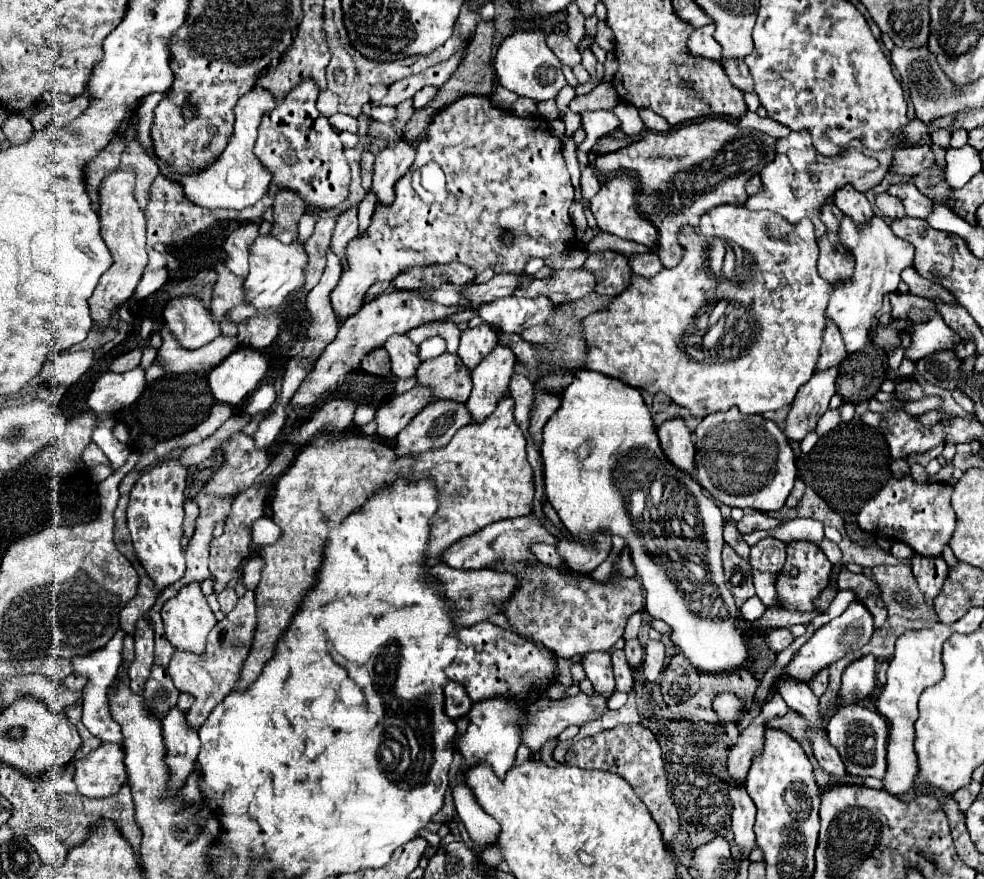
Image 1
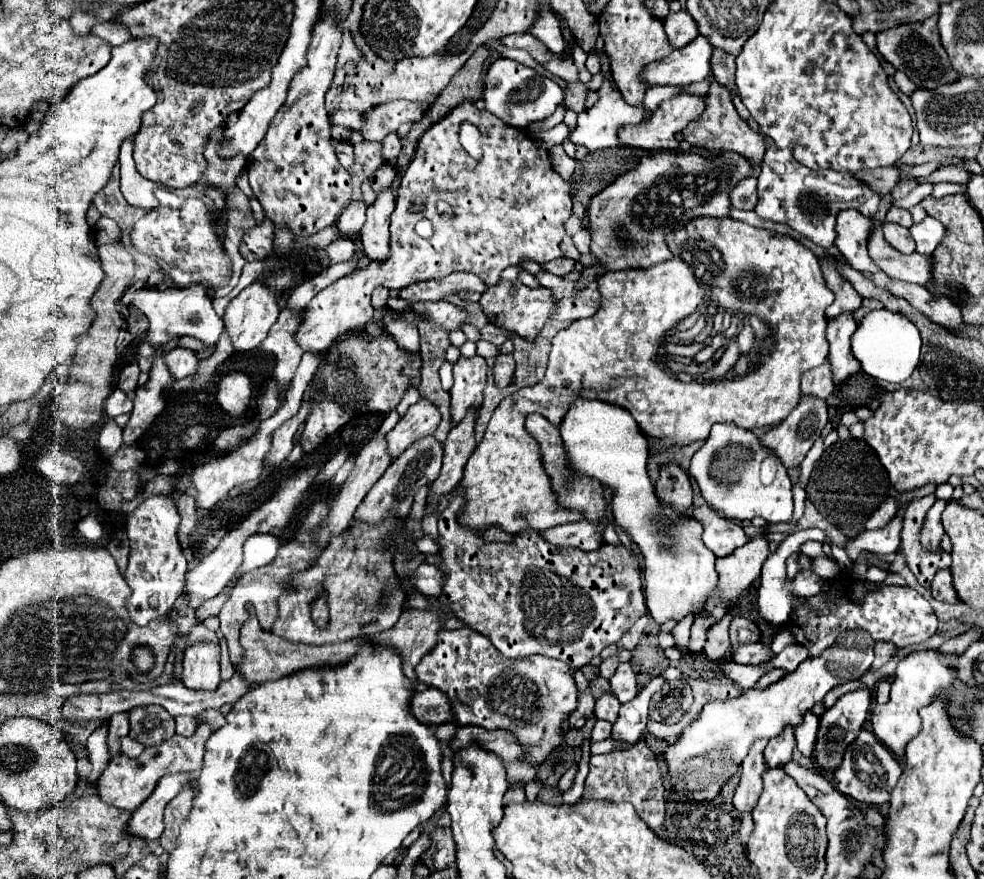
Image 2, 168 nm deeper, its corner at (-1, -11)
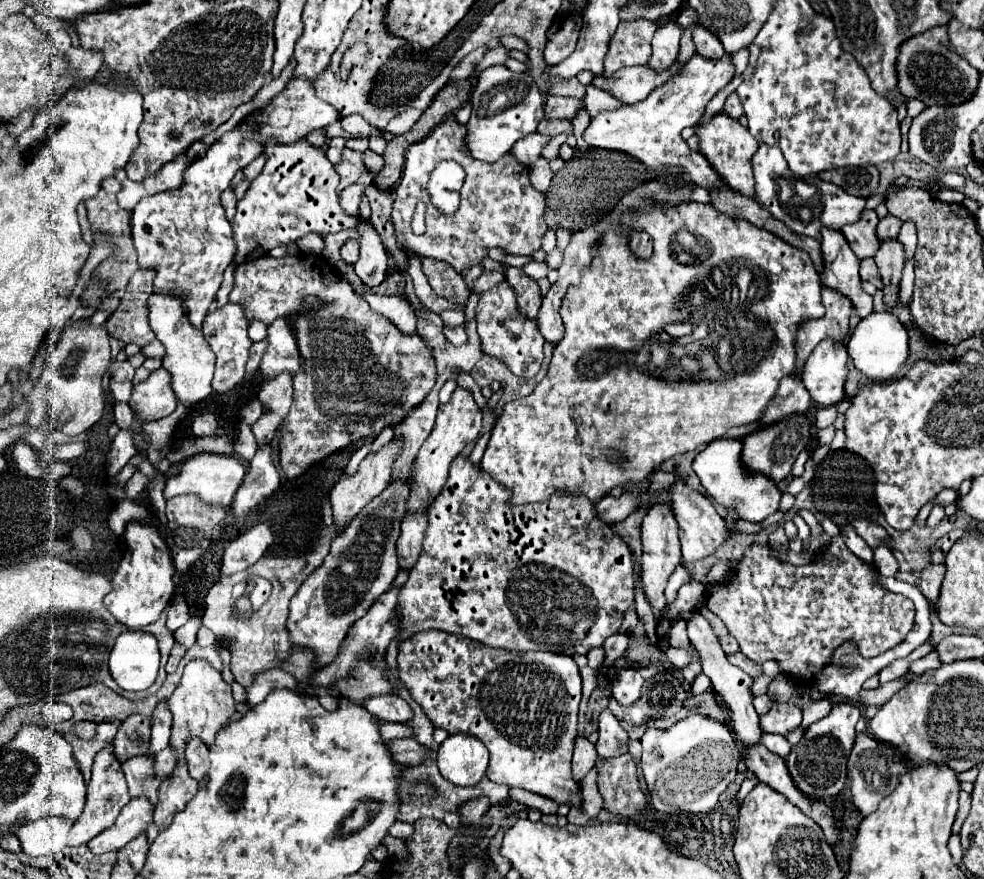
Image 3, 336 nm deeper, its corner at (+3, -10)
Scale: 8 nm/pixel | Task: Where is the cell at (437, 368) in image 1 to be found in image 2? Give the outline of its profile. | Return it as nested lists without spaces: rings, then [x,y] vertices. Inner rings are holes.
[[[421,397],[419,403],[409,407],[409,411],[401,417],[401,421],[387,435],[387,447],[389,447],[387,451],[391,459],[399,457],[421,435],[435,433],[439,423],[441,423],[439,407],[427,397]]]

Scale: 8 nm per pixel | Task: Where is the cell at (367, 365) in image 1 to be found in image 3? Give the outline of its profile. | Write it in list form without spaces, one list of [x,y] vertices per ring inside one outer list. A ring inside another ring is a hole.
[[[265,254],[261,260],[245,262],[235,270],[235,286],[229,294],[229,302],[245,306],[245,318],[265,324],[271,324],[275,318],[289,318],[289,322],[293,322],[293,334],[297,334],[297,348],[301,350],[303,362],[301,370],[293,376],[295,400],[281,426],[279,438],[279,464],[287,478],[301,476],[331,454],[353,452],[375,440],[383,428],[401,424],[411,410],[425,400],[437,380],[433,350],[423,338],[417,332],[401,334],[393,322],[373,312],[347,280],[337,276],[339,272],[331,270],[331,262],[323,256],[285,254],[271,258]],[[307,296],[315,296],[323,304],[297,314]]]

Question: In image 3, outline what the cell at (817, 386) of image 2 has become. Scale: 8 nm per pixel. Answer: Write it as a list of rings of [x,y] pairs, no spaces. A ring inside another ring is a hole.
[[[785,376],[779,382],[779,390],[773,396],[773,402],[769,402],[767,412],[763,414],[759,426],[767,426],[773,422],[779,422],[781,418],[787,418],[789,414],[803,414],[811,406],[809,392],[805,390],[801,378],[797,376]]]

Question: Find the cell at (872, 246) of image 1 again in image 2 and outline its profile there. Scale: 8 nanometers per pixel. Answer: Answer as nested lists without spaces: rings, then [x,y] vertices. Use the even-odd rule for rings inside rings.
[[[841,313],[827,321],[827,341],[829,341],[829,361],[833,365],[835,381],[841,383],[855,375],[861,369],[861,363],[853,359],[851,337],[857,329],[857,321],[853,313]]]

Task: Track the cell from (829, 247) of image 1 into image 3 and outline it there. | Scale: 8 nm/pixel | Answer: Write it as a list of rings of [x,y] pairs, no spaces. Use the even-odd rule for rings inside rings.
[[[823,288],[823,306],[827,312],[821,318],[805,320],[797,330],[797,376],[801,376],[805,360],[819,342],[825,338],[833,342],[845,342],[849,336],[849,316],[853,312],[851,302],[843,294]]]

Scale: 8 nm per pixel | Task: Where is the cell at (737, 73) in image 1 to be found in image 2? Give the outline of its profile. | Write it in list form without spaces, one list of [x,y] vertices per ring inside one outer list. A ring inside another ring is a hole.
[[[713,49],[713,57],[711,57],[711,69],[713,69],[713,77],[727,87],[729,91],[735,91],[735,57],[721,51],[721,49]]]

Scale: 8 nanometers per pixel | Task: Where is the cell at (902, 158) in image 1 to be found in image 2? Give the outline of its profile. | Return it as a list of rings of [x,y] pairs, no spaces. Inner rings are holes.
[[[879,167],[873,171],[857,171],[855,177],[861,179],[863,183],[867,183],[879,195],[891,193],[895,189],[895,185],[899,185],[903,179],[899,167]]]

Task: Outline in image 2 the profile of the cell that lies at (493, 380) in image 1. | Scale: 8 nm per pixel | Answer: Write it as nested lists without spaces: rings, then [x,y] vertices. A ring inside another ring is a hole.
[[[479,409],[477,411],[469,411],[469,415],[457,423],[451,433],[447,435],[445,441],[445,455],[443,455],[443,469],[439,473],[439,477],[433,481],[431,485],[431,493],[429,493],[429,509],[433,509],[437,505],[437,499],[445,493],[449,493],[463,477],[463,467],[467,463],[467,459],[471,457],[471,453],[475,451],[475,425],[479,419]]]

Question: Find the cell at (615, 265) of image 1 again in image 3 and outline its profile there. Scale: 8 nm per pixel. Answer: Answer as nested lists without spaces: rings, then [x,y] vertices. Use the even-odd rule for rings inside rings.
[[[507,268],[505,270],[505,280],[509,286],[513,286],[517,294],[517,306],[521,306],[521,314],[525,318],[537,318],[537,312],[541,308],[541,296],[539,296],[539,286],[535,280],[523,274],[521,268]]]

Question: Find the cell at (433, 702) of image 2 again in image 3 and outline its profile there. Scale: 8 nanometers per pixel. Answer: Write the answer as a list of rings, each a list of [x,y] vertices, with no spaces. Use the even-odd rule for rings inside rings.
[[[379,694],[377,698],[365,698],[363,708],[383,722],[407,722],[413,718],[413,710],[397,694]]]

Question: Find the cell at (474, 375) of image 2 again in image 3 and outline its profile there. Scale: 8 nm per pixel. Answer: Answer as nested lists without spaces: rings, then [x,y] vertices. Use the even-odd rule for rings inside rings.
[[[457,388],[457,392],[451,396],[451,400],[443,406],[439,406],[439,414],[437,414],[437,422],[433,432],[429,434],[429,438],[423,442],[421,450],[417,452],[413,466],[411,466],[411,478],[409,478],[409,502],[407,502],[407,512],[405,514],[417,514],[417,512],[425,512],[425,508],[429,506],[429,502],[433,502],[433,498],[441,492],[443,484],[447,482],[447,472],[449,466],[453,462],[453,458],[479,436],[481,430],[481,410],[475,404],[471,392]]]

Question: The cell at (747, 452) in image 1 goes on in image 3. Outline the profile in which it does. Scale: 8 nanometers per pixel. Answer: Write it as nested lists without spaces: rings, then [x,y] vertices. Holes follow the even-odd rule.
[[[713,440],[711,444],[707,444],[703,452],[697,454],[693,470],[701,478],[703,488],[717,504],[721,504],[723,508],[733,508],[743,520],[763,522],[767,516],[779,510],[781,492],[769,478],[761,474],[751,474],[745,468],[741,470],[739,452],[741,452],[741,440]]]

